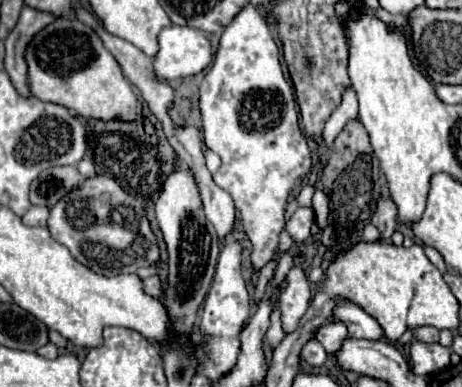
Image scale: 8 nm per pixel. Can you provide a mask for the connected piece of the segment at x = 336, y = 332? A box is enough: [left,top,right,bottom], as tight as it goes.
[314,321,350,355]

